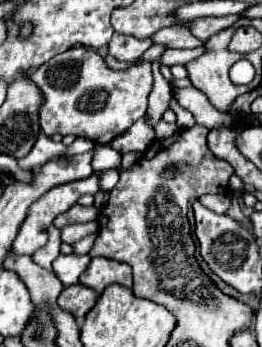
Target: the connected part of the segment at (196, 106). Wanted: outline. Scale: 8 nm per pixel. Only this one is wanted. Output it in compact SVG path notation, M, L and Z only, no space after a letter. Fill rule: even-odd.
M188 87L188 89L178 89L178 103L193 114L195 121L209 130L232 126L234 119L228 113L221 113L215 109L202 91Z

